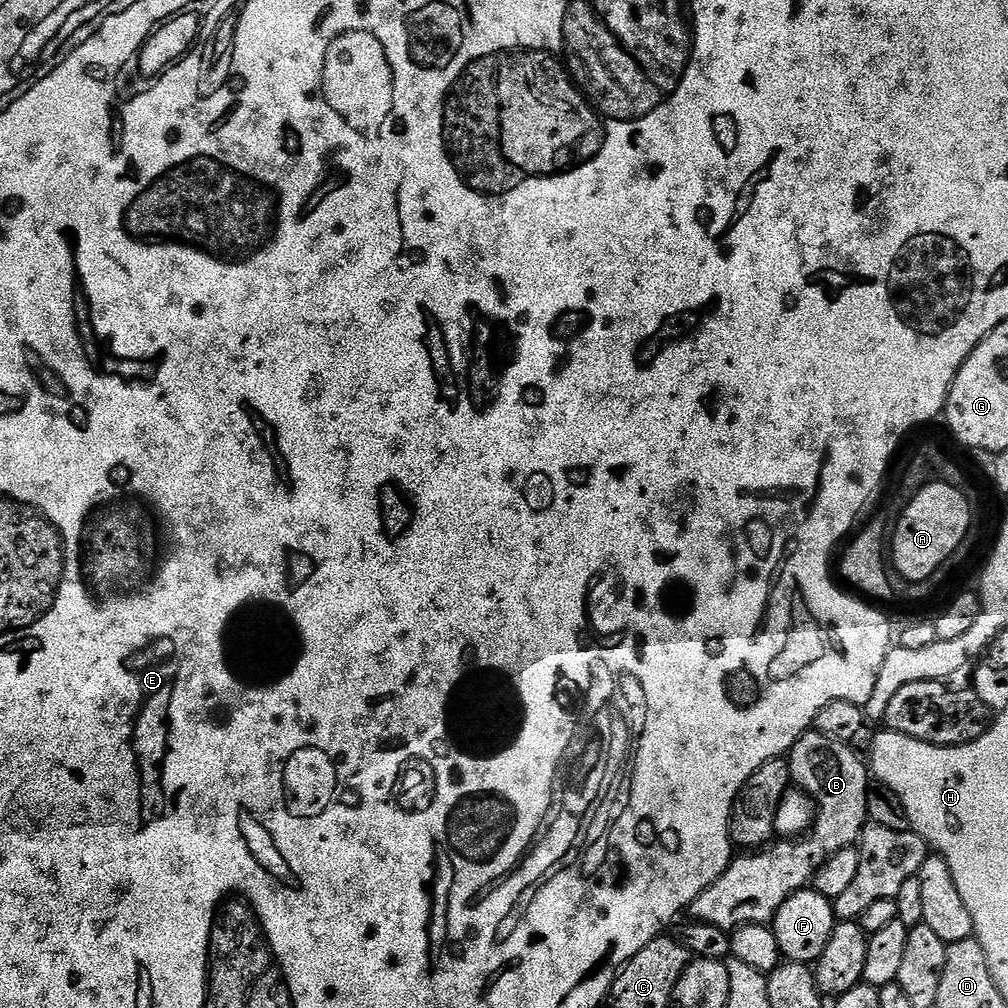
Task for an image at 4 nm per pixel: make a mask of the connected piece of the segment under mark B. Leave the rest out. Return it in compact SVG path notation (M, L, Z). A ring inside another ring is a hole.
M815 730L804 733L786 759L795 787L807 793L815 805L815 821L807 834L795 839L781 839L763 850L740 854L690 909L693 921L725 930L747 924L771 925L778 910L795 892L803 892L816 879L816 872L829 858L859 841L864 825L869 823L866 794L870 772L856 757L855 747L834 742Z

